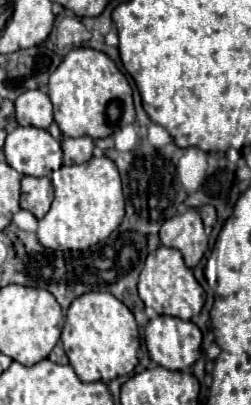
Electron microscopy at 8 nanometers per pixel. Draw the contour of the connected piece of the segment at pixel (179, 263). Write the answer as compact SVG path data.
M158 246L154 252L148 254L138 280L138 294L148 308L156 310L156 314L176 316L182 320L192 320L194 316L200 314L204 306L204 290L196 282L192 270L184 264L182 254L174 248L164 246Z

